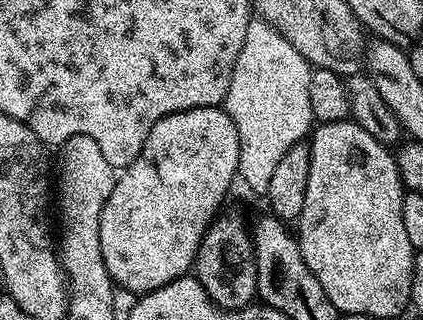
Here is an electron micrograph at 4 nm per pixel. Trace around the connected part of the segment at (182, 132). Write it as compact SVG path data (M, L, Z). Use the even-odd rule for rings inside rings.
M224 108L179 111L159 119L159 123L151 127L143 151L139 151L137 158L120 170L117 186L111 191L99 219L103 263L117 289L144 295L186 276L194 268L205 232L218 216L233 177L235 181L238 176L238 163L239 135Z

